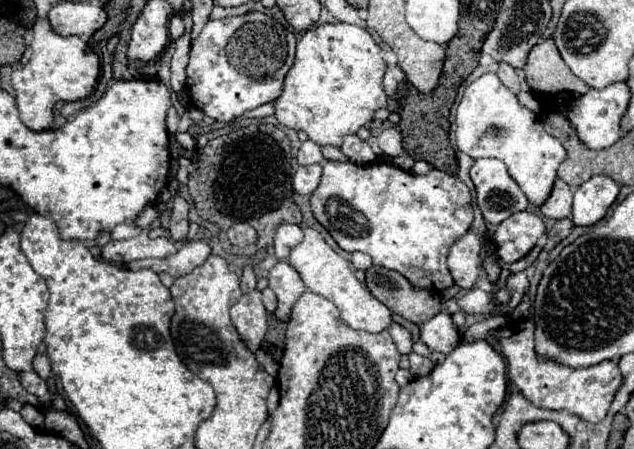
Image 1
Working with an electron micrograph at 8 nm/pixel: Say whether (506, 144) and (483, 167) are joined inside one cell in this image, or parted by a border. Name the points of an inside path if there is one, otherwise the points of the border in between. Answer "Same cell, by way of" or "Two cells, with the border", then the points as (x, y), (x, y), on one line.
Two cells, with the border (475, 161), (478, 158), (497, 158), (502, 160), (508, 167), (510, 176), (516, 180), (522, 192), (528, 198), (530, 208)

